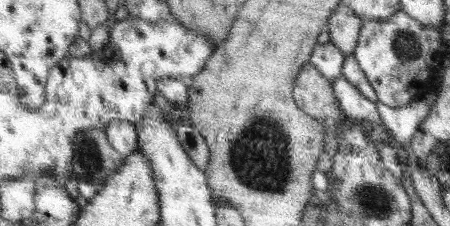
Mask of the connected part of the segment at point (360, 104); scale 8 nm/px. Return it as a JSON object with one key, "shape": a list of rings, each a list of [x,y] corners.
{"shape":[[[337,78],[334,80],[335,96],[338,96],[339,104],[342,105],[343,112],[347,113],[347,116],[352,122],[360,122],[361,120],[369,120],[373,125],[378,124],[384,128],[387,136],[392,136],[391,131],[382,124],[382,120],[378,110],[376,109],[376,103],[368,98],[365,98],[357,90],[356,86],[353,86],[347,79]]]}

